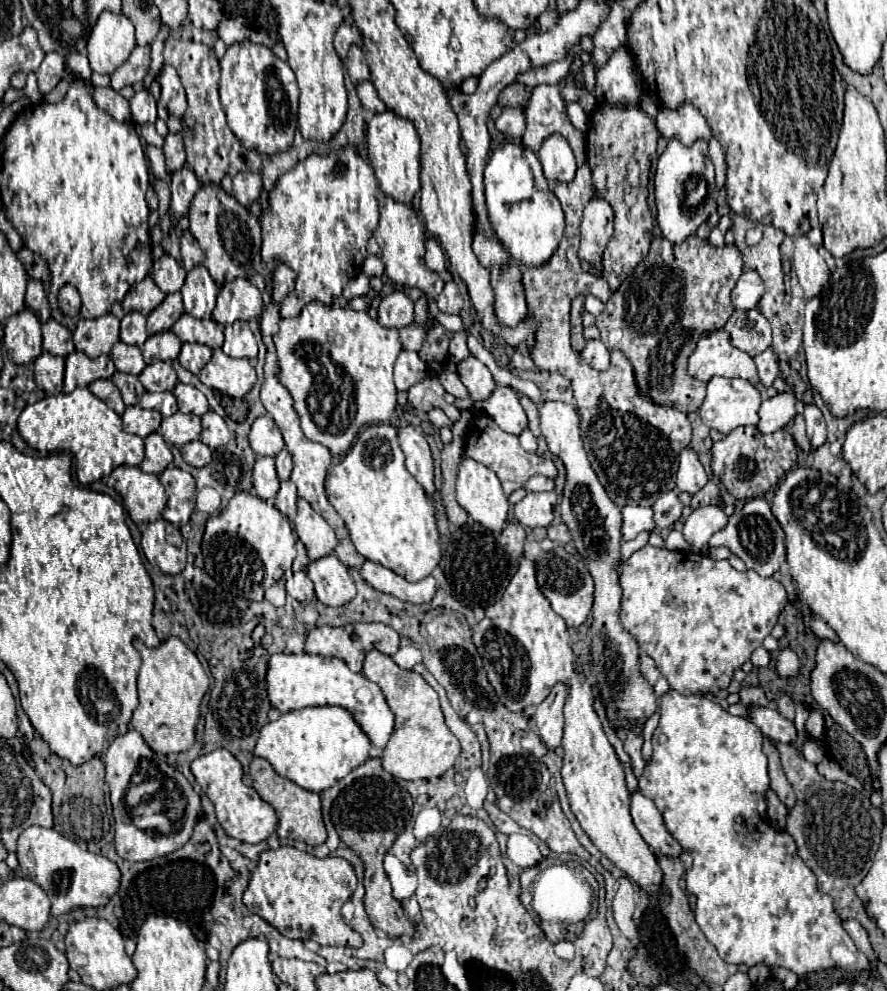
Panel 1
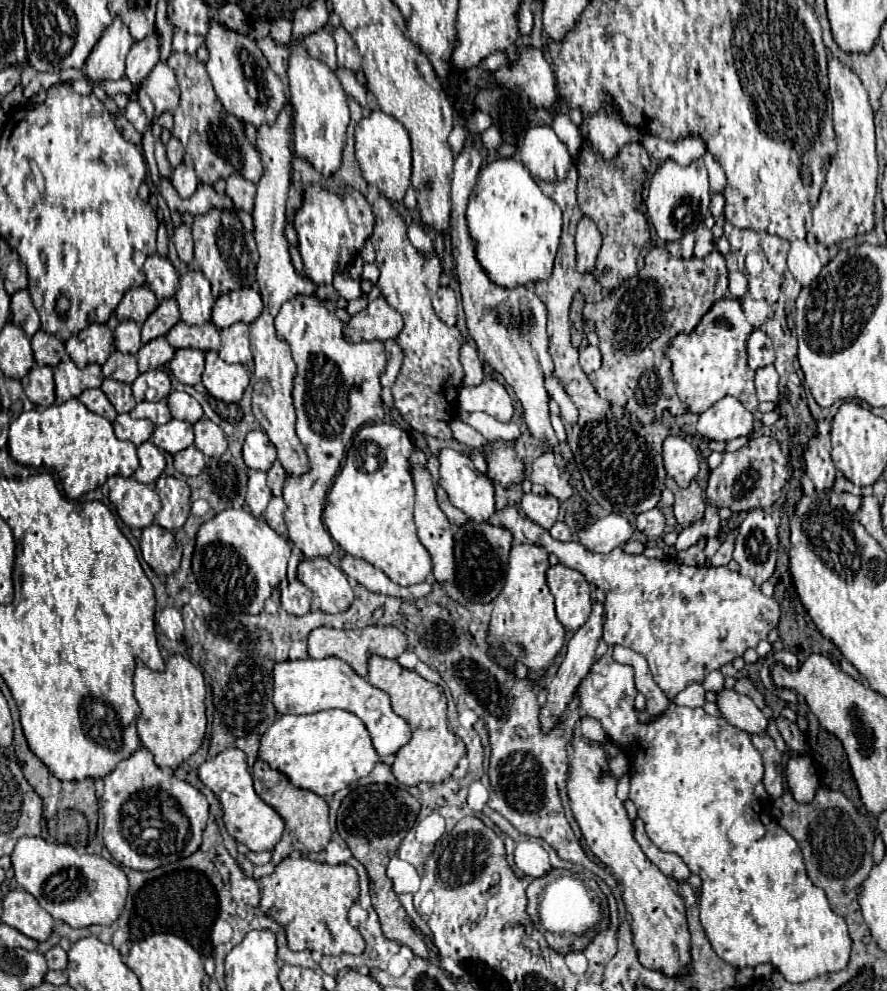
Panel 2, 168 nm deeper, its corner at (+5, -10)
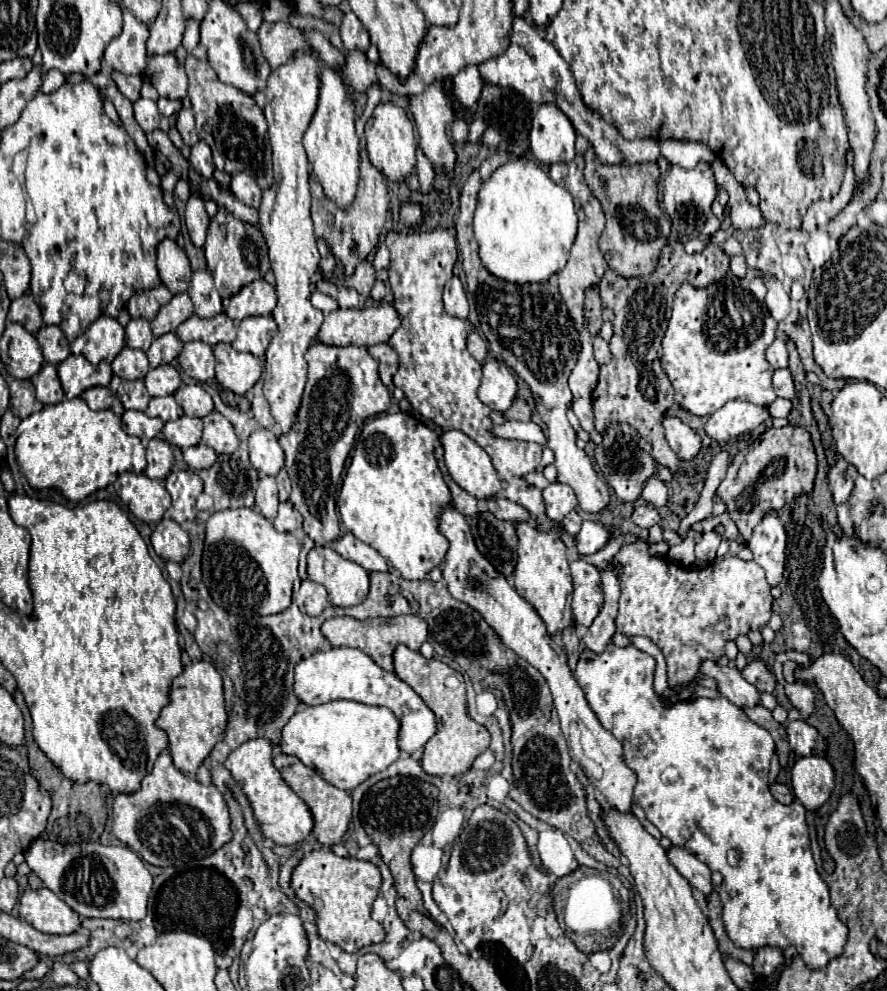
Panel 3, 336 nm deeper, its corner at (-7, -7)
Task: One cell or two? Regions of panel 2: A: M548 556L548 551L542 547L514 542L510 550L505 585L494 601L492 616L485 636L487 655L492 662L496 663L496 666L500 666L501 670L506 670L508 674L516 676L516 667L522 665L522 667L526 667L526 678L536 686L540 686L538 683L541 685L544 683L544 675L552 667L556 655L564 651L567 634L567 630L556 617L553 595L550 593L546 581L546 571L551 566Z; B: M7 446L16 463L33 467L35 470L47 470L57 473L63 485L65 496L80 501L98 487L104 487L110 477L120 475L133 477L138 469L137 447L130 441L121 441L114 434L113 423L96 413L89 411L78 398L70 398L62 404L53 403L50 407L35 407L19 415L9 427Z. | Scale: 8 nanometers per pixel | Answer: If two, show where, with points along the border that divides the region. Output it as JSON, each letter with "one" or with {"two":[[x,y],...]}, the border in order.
{"A":"one","B":"one"}

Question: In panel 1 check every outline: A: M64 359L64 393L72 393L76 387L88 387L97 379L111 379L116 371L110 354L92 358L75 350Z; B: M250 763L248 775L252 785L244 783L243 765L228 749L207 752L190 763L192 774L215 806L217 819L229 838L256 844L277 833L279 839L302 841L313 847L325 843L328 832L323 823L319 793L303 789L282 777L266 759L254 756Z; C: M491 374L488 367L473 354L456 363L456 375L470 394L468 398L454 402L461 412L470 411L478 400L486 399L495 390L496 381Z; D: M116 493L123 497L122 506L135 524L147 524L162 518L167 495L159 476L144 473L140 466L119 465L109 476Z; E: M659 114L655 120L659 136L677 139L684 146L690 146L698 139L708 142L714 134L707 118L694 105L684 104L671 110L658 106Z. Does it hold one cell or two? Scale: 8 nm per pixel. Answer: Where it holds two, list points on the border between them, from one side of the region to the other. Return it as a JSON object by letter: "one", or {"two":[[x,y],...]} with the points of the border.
{"A":"one","B":{"two":[[252,785],[256,792],[276,813],[278,818],[276,832]]},"C":"one","D":"one","E":"one"}

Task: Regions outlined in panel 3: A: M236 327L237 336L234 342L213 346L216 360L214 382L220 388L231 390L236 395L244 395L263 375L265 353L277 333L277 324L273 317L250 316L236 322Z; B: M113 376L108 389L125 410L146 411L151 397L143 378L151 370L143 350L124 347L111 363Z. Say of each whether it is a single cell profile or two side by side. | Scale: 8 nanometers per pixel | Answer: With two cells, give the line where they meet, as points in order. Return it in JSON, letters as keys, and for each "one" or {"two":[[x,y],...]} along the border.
{"A":{"two":[[231,344],[239,351],[249,351],[263,362]]},"B":{"two":[[113,375],[115,374],[126,379],[142,380]]}}

